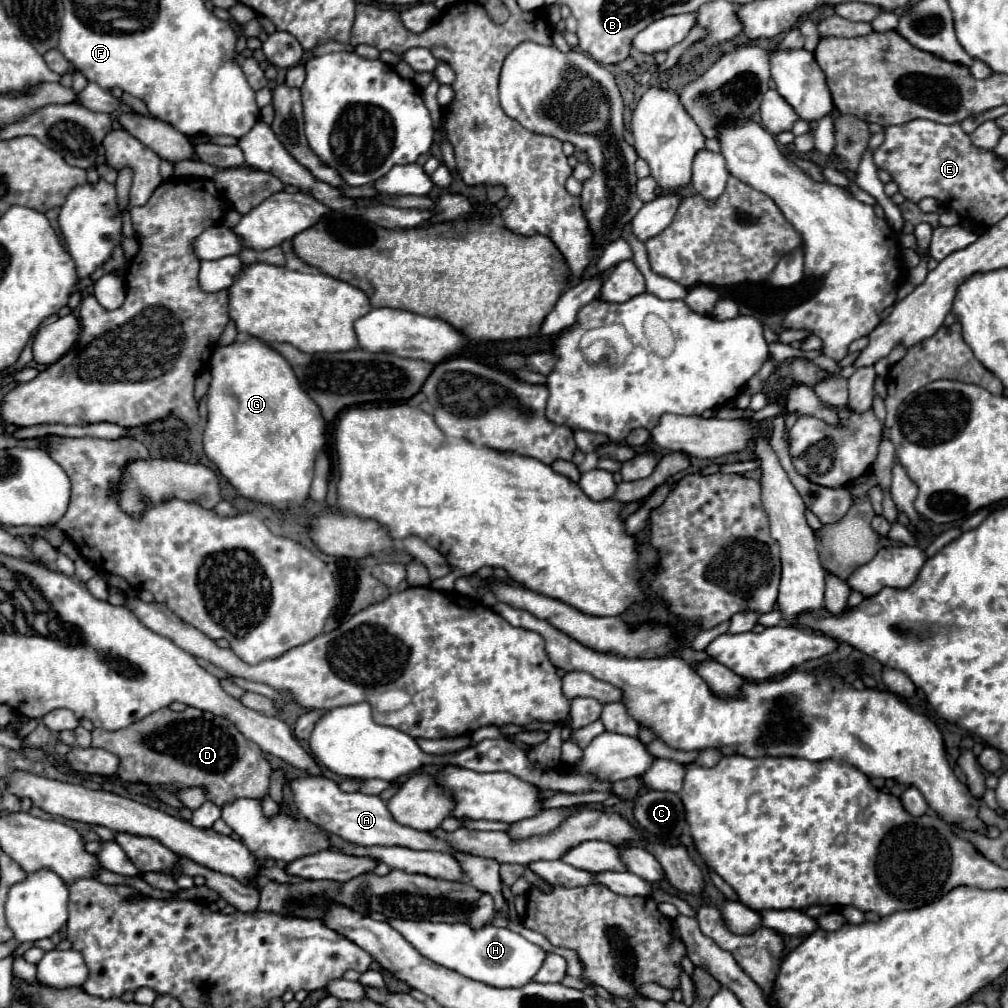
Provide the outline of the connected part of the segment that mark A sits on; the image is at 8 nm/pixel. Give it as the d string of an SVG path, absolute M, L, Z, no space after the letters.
M306 775L306 777L290 779L288 787L292 791L292 801L300 817L308 819L310 823L318 825L320 829L328 833L342 837L348 843L362 845L362 847L400 845L400 847L420 849L420 851L440 851L440 853L450 853L450 855L458 853L458 849L452 847L448 841L438 839L428 831L418 831L418 829L410 829L410 827L402 827L400 823L394 823L382 799L374 795L364 795L364 793L338 791L338 785L324 775Z

